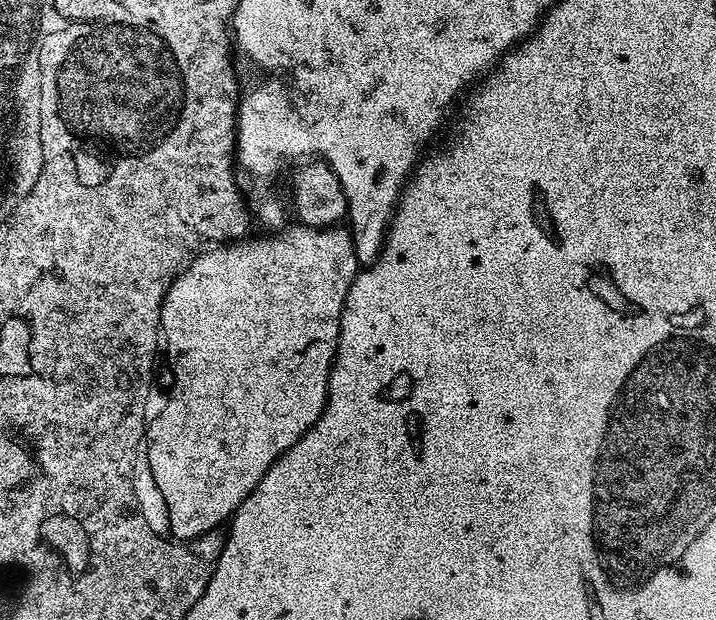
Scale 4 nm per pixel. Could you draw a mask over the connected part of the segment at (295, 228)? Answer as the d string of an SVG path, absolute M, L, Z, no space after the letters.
M292 222L271 234L264 235L268 236L260 236L257 240L248 238L228 242L225 243L225 248L201 251L168 287L170 298L164 301L160 311L162 340L165 346L168 346L168 360L172 363L172 376L176 381L172 384L172 393L169 394L164 409L159 416L153 420L151 417L147 423L146 452L152 478L168 510L170 528L176 535L173 537L182 542L196 539L206 532L217 531L223 520L224 523L231 521L238 506L242 506L242 502L246 502L246 498L255 490L258 482L262 482L266 470L270 470L270 466L283 452L290 450L294 442L301 440L312 429L314 422L318 422L322 410L328 404L328 379L336 357L336 347L340 341L342 310L346 294L358 271L353 233L344 226L309 228L299 222Z

